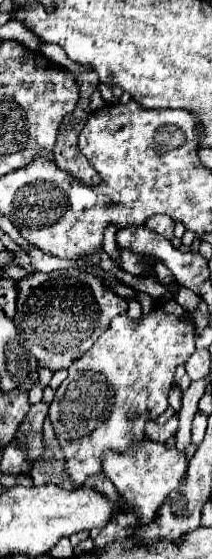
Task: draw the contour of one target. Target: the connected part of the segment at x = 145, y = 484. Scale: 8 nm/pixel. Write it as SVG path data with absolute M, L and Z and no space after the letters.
M143 438L123 454L105 452L103 472L115 484L127 508L137 516L137 526L149 526L155 522L159 506L163 506L165 498L179 490L181 482L187 478L187 458L175 448L165 448L161 442Z

